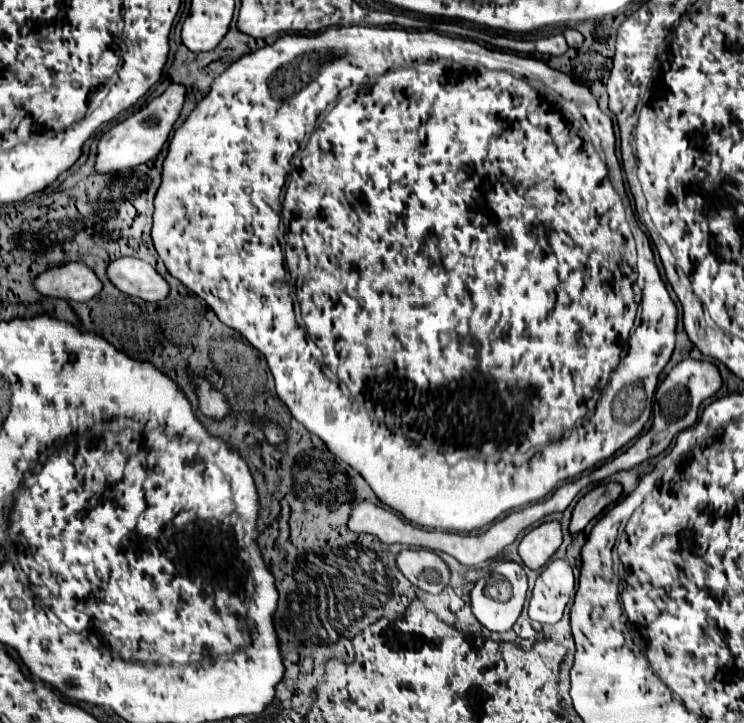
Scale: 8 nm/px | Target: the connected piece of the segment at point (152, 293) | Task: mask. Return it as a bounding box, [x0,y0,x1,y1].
[106,258,168,302]

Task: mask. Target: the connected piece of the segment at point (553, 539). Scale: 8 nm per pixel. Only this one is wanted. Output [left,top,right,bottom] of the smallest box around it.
[518,522,562,570]

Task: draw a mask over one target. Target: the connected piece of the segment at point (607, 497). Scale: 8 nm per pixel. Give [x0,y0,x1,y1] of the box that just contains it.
[570,482,622,534]

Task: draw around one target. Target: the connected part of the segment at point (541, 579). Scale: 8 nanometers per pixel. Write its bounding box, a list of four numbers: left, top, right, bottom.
[530,560,574,624]

